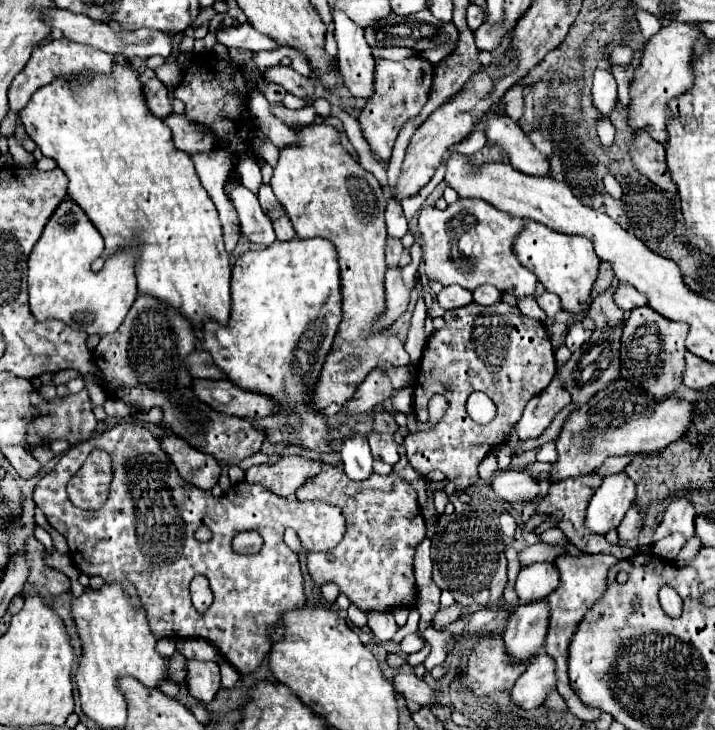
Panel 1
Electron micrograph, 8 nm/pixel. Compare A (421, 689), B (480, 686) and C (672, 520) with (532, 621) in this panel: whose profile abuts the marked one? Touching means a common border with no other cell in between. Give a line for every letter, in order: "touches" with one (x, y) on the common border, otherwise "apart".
A: apart
B: touches (507, 654)
C: apart

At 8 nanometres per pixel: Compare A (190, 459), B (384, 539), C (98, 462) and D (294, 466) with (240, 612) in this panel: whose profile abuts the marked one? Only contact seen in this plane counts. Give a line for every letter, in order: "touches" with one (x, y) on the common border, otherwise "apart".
A: touches (177, 469)
B: touches (330, 504)
C: touches (108, 485)
D: touches (268, 489)

